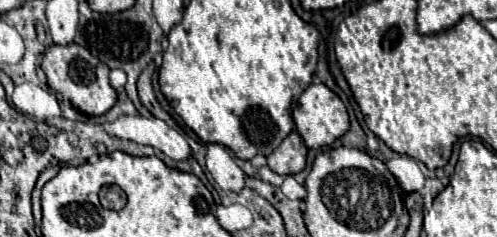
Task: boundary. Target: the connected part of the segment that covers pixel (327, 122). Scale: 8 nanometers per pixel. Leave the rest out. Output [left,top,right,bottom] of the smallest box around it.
[292,84,350,148]

